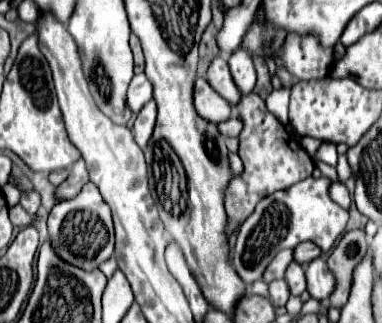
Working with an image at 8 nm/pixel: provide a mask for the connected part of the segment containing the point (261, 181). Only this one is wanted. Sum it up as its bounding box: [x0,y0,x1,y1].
[224,93,314,237]

